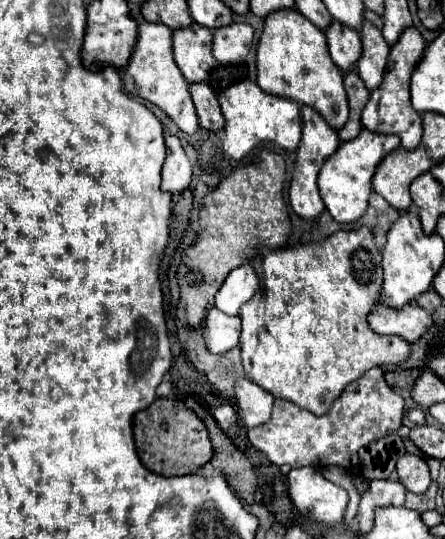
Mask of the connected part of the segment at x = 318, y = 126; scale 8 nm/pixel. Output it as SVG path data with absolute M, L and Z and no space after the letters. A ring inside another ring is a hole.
M302 107L302 141L296 151L296 167L294 167L288 195L290 195L292 209L306 221L316 221L324 213L324 203L320 199L318 185L316 185L316 179L320 173L318 169L322 169L324 161L338 149L338 145L340 145L338 133L334 129L330 129L314 109Z

